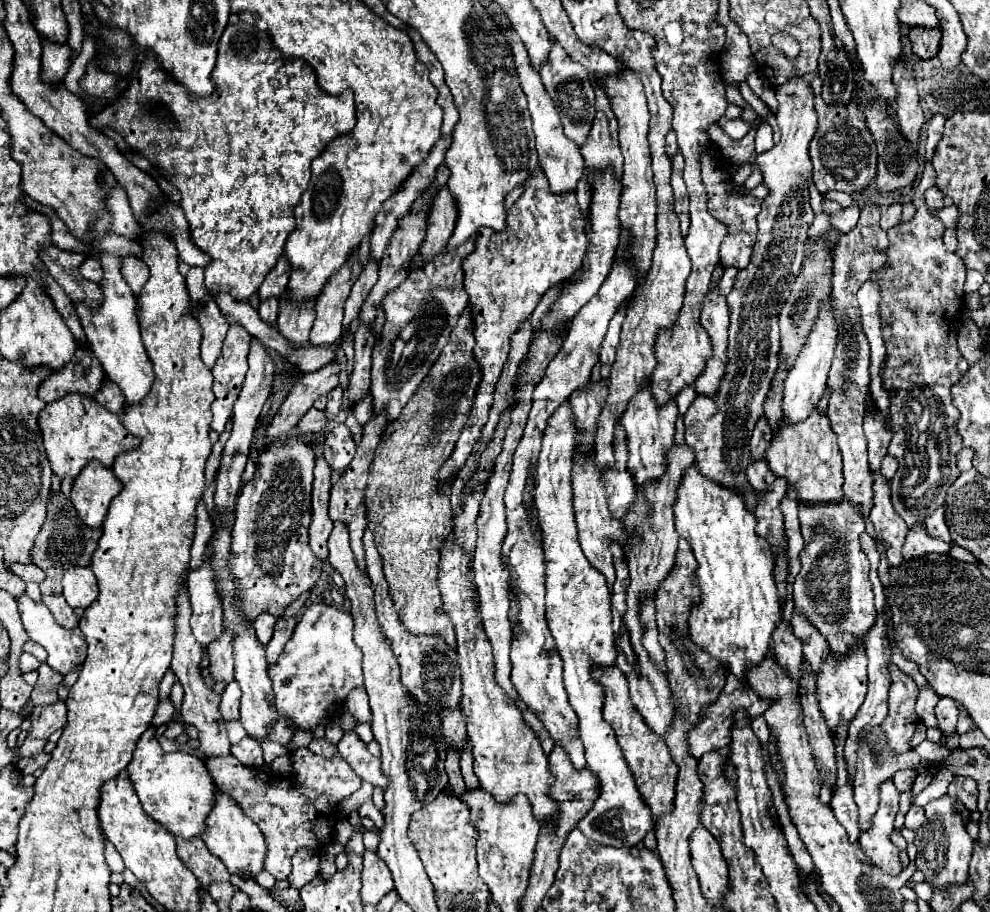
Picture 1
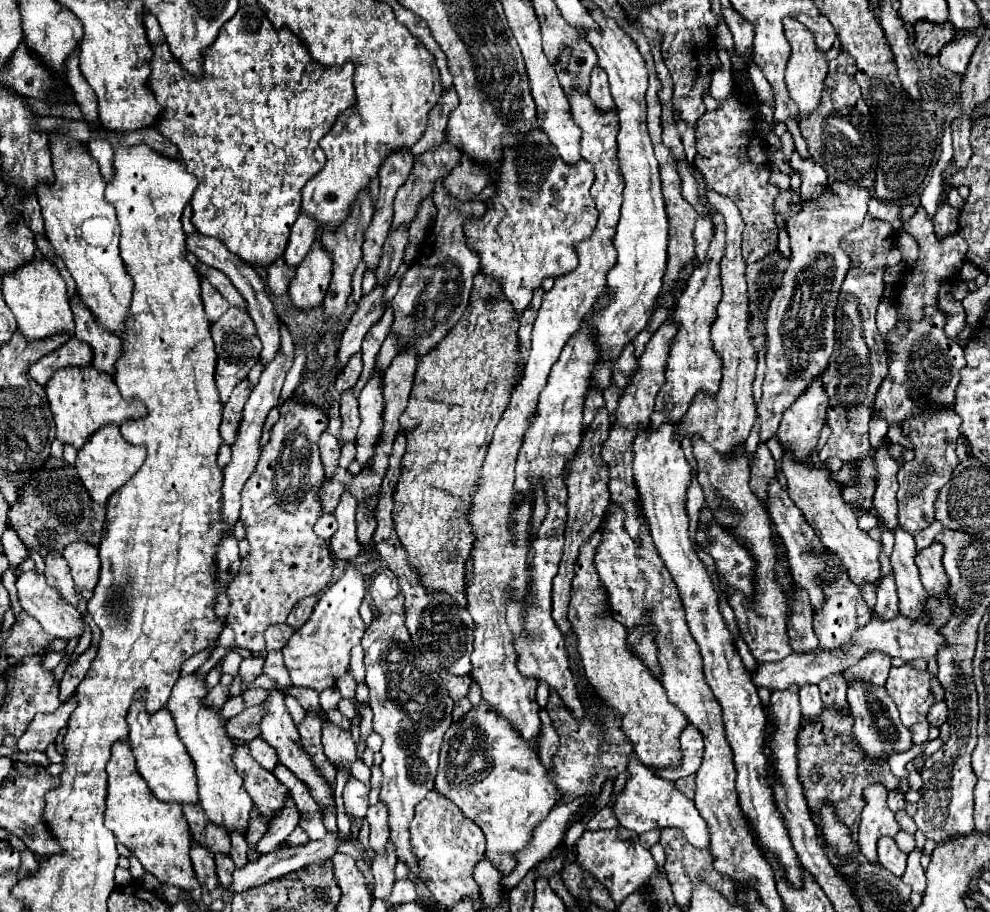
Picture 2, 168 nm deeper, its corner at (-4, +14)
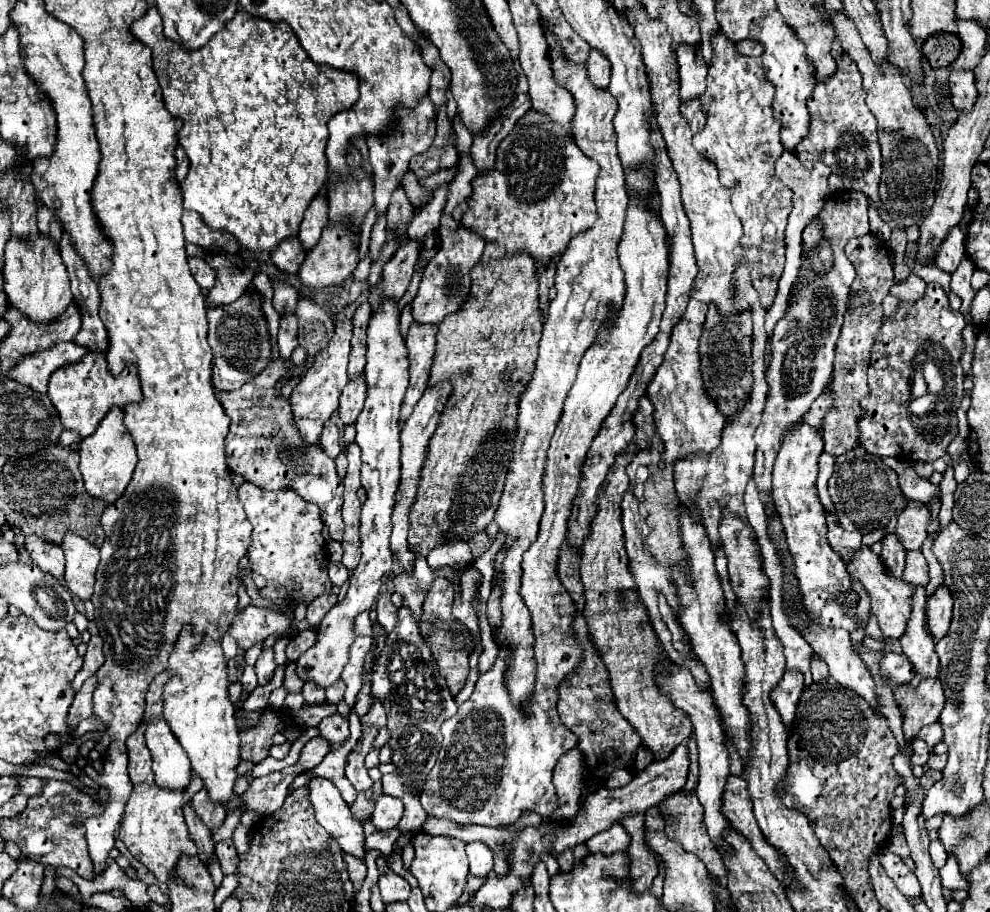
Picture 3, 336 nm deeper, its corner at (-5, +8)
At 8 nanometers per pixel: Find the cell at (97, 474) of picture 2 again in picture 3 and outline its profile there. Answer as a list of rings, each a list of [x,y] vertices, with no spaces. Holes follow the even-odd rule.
[[[119,409],[109,411],[109,415],[101,421],[101,427],[97,427],[97,433],[89,435],[89,439],[83,439],[79,443],[77,453],[81,457],[79,471],[83,475],[85,489],[89,491],[89,495],[103,499],[107,505],[115,503],[127,489],[127,485],[133,477],[135,465],[137,465],[135,443],[123,425],[123,411],[119,411]]]

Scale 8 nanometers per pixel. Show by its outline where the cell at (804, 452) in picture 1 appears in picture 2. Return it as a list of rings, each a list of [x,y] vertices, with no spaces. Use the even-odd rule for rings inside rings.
[[[784,453],[784,475],[788,479],[788,495],[792,497],[792,501],[796,503],[796,507],[802,511],[806,523],[814,529],[814,533],[818,535],[818,539],[822,541],[822,545],[836,557],[840,557],[844,561],[844,567],[848,569],[848,575],[852,577],[852,581],[856,585],[866,583],[880,583],[880,549],[882,543],[874,541],[868,537],[866,531],[862,531],[858,527],[858,517],[854,515],[852,507],[848,507],[844,503],[844,499],[840,497],[840,485],[832,485],[828,481],[830,471],[828,469],[816,469],[812,465],[812,461],[806,463],[798,463],[792,461],[792,457],[788,457],[788,453]]]

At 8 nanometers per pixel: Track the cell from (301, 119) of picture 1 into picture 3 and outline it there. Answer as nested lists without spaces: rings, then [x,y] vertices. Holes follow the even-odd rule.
[[[149,7],[149,11],[131,25],[131,33],[143,43],[143,45],[151,45],[153,51],[153,69],[155,75],[161,83],[163,89],[163,101],[167,111],[183,121],[181,131],[177,133],[179,137],[179,145],[185,149],[191,165],[189,165],[189,173],[185,177],[185,181],[181,183],[181,191],[183,191],[183,207],[189,211],[197,211],[201,215],[201,219],[205,221],[205,225],[209,229],[215,231],[227,231],[231,233],[239,245],[243,249],[249,251],[273,251],[281,241],[285,239],[293,239],[297,237],[301,219],[305,209],[309,207],[311,199],[323,189],[325,179],[327,179],[327,157],[325,157],[325,145],[327,145],[327,121],[335,115],[341,113],[349,107],[353,107],[353,103],[359,99],[359,79],[357,75],[349,73],[349,71],[339,71],[333,69],[329,65],[317,65],[309,59],[309,55],[305,53],[305,49],[299,45],[299,39],[295,37],[293,31],[289,31],[291,27],[287,23],[269,23],[261,17],[253,17],[247,15],[245,11],[239,11],[229,23],[225,23],[225,29],[219,31],[203,49],[197,51],[185,51],[181,45],[171,43],[169,39],[163,37],[163,25],[161,25],[161,15],[157,11],[157,7]]]

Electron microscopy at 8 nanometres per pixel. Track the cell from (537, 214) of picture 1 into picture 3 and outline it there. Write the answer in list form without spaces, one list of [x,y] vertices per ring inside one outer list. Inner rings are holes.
[[[531,109],[499,143],[495,169],[479,173],[473,179],[473,195],[467,201],[469,209],[463,215],[461,225],[477,233],[485,241],[495,241],[503,245],[509,253],[527,253],[535,261],[537,271],[541,271],[545,269],[545,265],[559,259],[559,255],[567,251],[573,237],[587,231],[597,221],[597,209],[593,199],[597,175],[599,165],[579,151],[569,133],[563,127],[557,127],[545,115]]]

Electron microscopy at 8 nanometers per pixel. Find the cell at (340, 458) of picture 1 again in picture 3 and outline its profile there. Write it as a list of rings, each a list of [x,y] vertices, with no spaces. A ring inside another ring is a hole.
[[[355,377],[345,385],[339,401],[339,417],[345,427],[353,425],[357,415],[361,413],[361,407],[365,403],[365,393],[367,393],[367,387],[363,377]]]

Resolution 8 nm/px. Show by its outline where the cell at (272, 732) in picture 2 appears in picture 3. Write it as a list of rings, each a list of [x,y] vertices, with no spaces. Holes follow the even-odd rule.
[[[323,777],[309,779],[307,789],[317,821],[327,829],[329,835],[333,835],[333,839],[337,839],[345,853],[355,855],[357,859],[365,859],[363,825],[353,819],[349,805],[343,801],[339,789]]]

